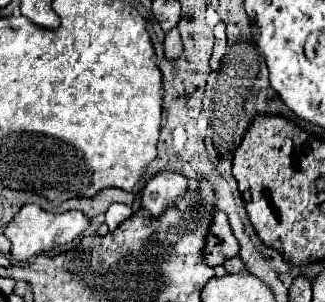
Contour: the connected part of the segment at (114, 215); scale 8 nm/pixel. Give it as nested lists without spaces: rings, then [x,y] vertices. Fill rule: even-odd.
[[[115,203],[115,205],[111,205],[109,209],[107,209],[107,219],[105,219],[105,223],[107,223],[107,227],[109,227],[109,231],[113,233],[123,221],[127,221],[131,215],[133,215],[133,209],[131,207],[127,207],[127,205],[119,205],[119,203]]]

